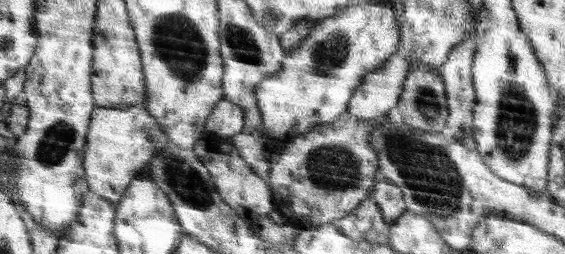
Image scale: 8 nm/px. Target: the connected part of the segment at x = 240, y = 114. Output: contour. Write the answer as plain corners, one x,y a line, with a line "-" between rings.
221,100
209,116
207,132
228,141
234,134
240,133
245,124
245,111
237,104

